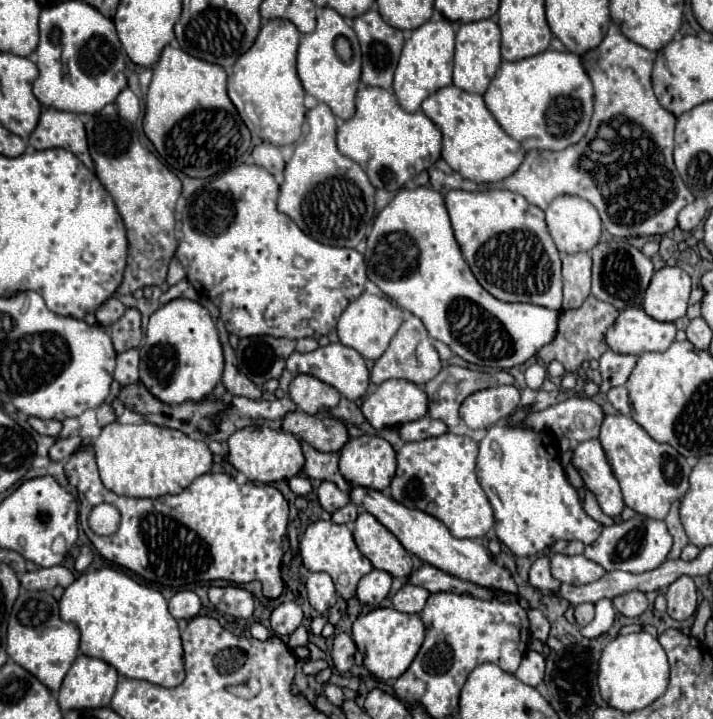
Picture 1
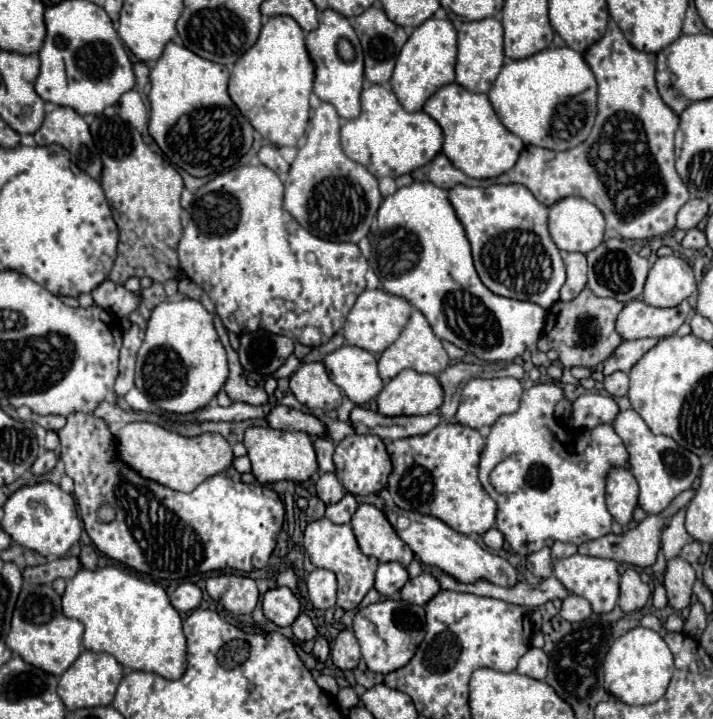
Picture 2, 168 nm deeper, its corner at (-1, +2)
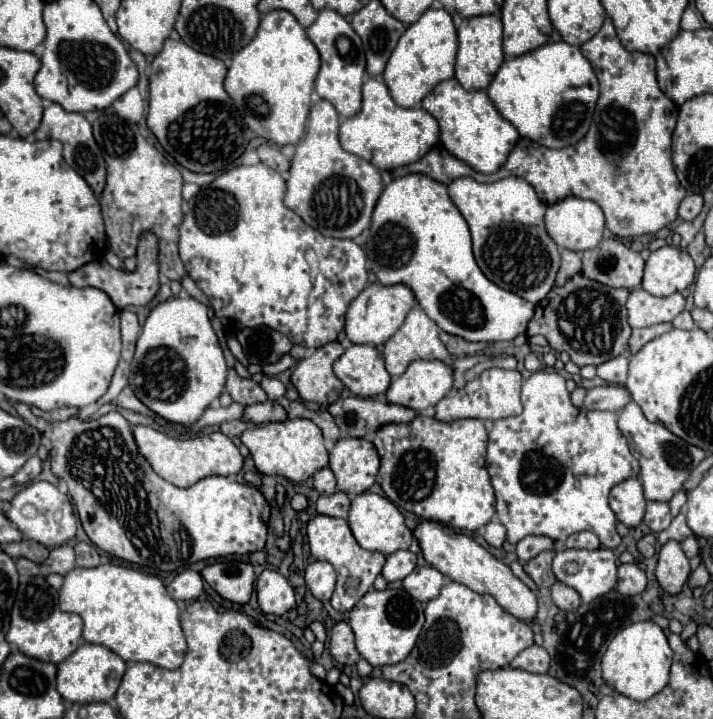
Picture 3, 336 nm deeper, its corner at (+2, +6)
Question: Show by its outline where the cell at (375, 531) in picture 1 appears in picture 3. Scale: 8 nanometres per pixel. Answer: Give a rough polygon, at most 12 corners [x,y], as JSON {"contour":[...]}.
{"contour":[[361,493],[349,527],[367,551],[389,555],[413,543],[387,497]]}

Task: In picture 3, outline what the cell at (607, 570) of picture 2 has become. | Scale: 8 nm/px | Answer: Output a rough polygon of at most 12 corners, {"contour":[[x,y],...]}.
{"contour":[[607,547],[561,549],[553,559],[557,581],[583,603],[617,583]]}

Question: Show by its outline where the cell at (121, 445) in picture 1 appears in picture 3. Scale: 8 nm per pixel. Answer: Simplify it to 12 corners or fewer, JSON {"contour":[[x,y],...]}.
{"contour":[[131,427],[139,453],[175,487],[235,475],[243,457],[223,433],[173,439]]}

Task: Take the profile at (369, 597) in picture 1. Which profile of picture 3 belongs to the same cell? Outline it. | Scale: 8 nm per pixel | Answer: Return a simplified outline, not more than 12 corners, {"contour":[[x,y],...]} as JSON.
{"contour":[[391,553],[381,575],[387,583],[401,581],[415,569],[417,555]]}

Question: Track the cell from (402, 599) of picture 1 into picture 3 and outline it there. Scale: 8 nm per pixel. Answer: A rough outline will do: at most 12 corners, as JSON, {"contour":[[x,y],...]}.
{"contour":[[415,567],[405,591],[417,601],[431,601],[443,587],[443,575],[431,567]]}

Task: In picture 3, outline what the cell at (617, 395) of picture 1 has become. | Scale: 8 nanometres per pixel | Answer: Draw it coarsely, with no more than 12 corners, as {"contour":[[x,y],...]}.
{"contour":[[627,355],[599,365],[597,377],[611,385],[627,379]]}

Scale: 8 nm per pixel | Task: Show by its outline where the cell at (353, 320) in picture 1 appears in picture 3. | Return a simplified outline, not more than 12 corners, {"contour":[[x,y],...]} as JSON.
{"contour":[[369,285],[347,307],[353,343],[383,345],[415,307],[405,285]]}

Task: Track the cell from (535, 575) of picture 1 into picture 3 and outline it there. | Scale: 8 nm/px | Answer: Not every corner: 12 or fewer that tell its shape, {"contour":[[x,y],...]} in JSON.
{"contour":[[529,535],[517,543],[521,563],[545,549],[553,549],[549,537]]}

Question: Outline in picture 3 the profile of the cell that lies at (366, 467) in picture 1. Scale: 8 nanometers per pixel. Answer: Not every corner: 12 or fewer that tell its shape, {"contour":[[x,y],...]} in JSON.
{"contour":[[339,439],[329,467],[343,493],[377,479],[379,453],[367,439]]}

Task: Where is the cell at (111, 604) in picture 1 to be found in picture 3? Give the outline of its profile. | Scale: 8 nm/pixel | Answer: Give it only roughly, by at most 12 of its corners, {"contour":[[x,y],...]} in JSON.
{"contour":[[65,575],[59,607],[123,661],[179,669],[187,643],[156,575]]}

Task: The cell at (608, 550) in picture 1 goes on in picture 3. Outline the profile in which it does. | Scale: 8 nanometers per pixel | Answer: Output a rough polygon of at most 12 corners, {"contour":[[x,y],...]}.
{"contour":[[591,531],[573,535],[573,547],[597,549],[599,539]]}

